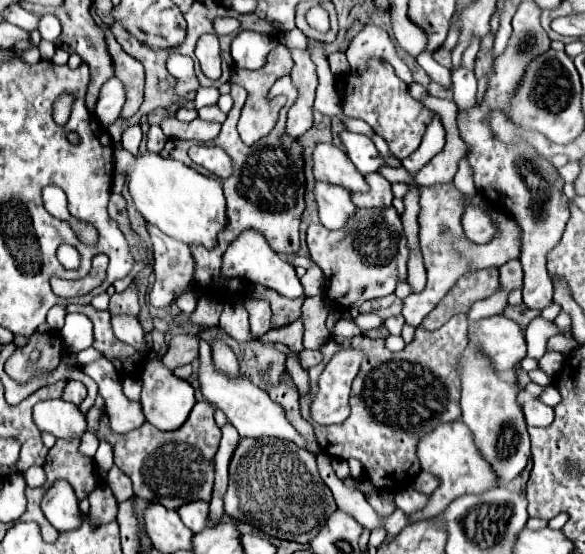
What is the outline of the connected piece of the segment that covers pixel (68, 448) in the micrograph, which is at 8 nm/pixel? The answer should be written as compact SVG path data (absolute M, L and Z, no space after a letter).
M57 440L55 446L49 450L43 468L47 472L47 484L67 480L73 486L77 498L83 500L99 486L99 480L95 478L97 468L93 458L83 456L77 448L79 440Z

